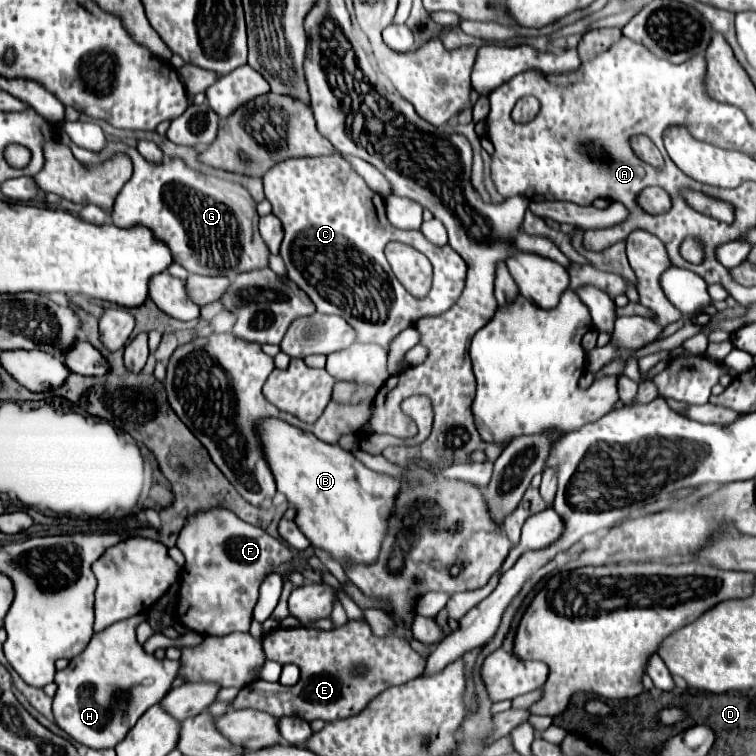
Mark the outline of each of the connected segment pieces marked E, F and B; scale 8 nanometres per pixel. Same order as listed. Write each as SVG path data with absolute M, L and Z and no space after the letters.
M366 619L358 621L348 621L342 627L336 627L332 631L314 631L314 629L276 629L262 639L262 647L268 659L274 659L278 663L294 663L300 667L300 681L292 687L284 687L280 682L254 681L252 685L244 687L238 697L232 701L234 709L260 709L266 711L274 717L288 717L296 715L306 721L322 719L322 721L338 721L338 719L348 719L350 715L358 715L358 711L366 709L366 705L378 697L382 691L394 685L402 685L410 679L416 679L418 675L424 673L426 659L420 657L410 643L414 641L414 635L408 627L394 627L390 635L386 637L376 637L372 633L372 627L368 625Z
M228 509L204 511L190 517L178 535L176 547L184 553L186 565L180 571L176 605L172 609L172 615L176 623L200 635L228 635L234 631L248 631L252 621L252 609L258 601L260 583L266 579L266 575L272 573L274 567L290 563L294 557L292 551L282 541L274 539L264 529L242 521Z
M264 419L262 425L258 425L258 431L278 491L296 505L296 523L310 545L326 551L330 559L342 567L376 563L388 533L394 499L402 491L404 481L370 471L340 445L324 443L312 433L280 419Z

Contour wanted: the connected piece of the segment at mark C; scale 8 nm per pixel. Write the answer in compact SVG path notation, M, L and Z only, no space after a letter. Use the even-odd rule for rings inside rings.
M328 155L328 157L292 157L276 163L270 171L264 173L264 193L266 199L272 203L272 213L280 219L284 227L284 241L280 246L280 257L284 259L288 277L308 293L308 297L314 301L318 313L330 313L340 315L348 321L348 325L356 331L356 341L360 343L378 343L384 349L388 349L390 341L404 331L406 327L412 327L420 317L426 315L440 315L448 311L460 297L464 289L466 279L466 263L464 259L452 251L450 245L436 247L426 241L426 237L420 231L400 231L394 229L384 211L384 199L374 193L362 177L356 175L356 171L350 167L350 163L340 155ZM390 241L408 243L414 249L422 251L432 267L434 267L434 283L430 289L430 299L418 299L410 295L404 285L396 279L392 273L386 257L384 247Z

